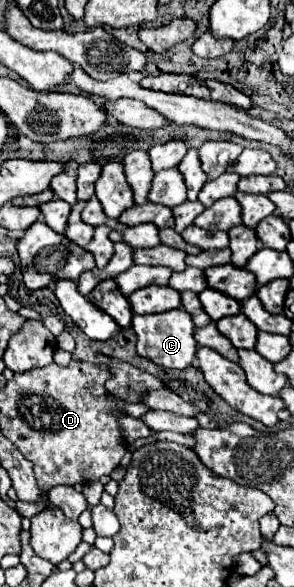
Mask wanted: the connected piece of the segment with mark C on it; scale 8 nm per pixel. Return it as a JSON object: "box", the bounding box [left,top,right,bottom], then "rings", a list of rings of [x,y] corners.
{"box":[133,309,197,369],"rings":[[[183,309],[165,311],[159,315],[133,315],[133,331],[137,335],[137,353],[167,369],[185,369],[191,365],[197,353],[197,341],[193,341],[193,321]]]}

